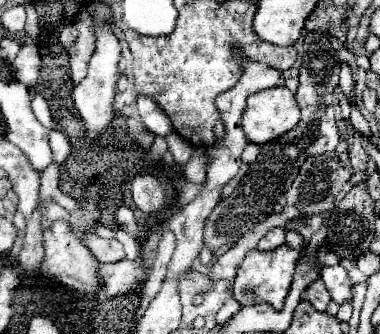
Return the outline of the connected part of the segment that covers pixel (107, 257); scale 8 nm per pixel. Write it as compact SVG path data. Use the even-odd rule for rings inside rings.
M86 232L82 234L82 242L96 256L98 262L118 262L124 258L124 248L116 238L106 240L94 232Z

